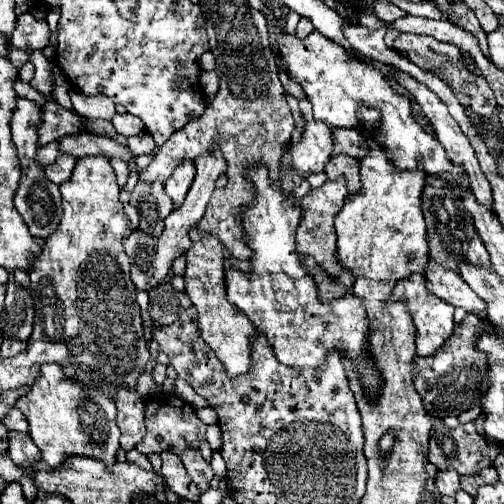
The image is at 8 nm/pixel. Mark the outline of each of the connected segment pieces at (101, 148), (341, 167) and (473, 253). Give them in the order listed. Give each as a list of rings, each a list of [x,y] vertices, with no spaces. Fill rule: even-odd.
[[[80,132],[80,134],[72,134],[72,136],[64,136],[58,140],[60,144],[60,152],[68,154],[68,156],[98,156],[98,154],[106,154],[108,158],[118,156],[126,162],[130,162],[134,156],[130,152],[130,148],[118,144],[116,140],[108,138],[108,136],[98,136],[98,134],[90,134],[90,132]]]
[[[338,154],[328,160],[324,166],[324,174],[328,180],[344,178],[348,192],[360,192],[360,162],[352,156]]]
[[[472,238],[470,240],[470,248],[468,248],[468,262],[474,264],[474,266],[482,266],[482,268],[490,268],[490,258],[488,258],[488,252],[482,244],[480,238]]]

